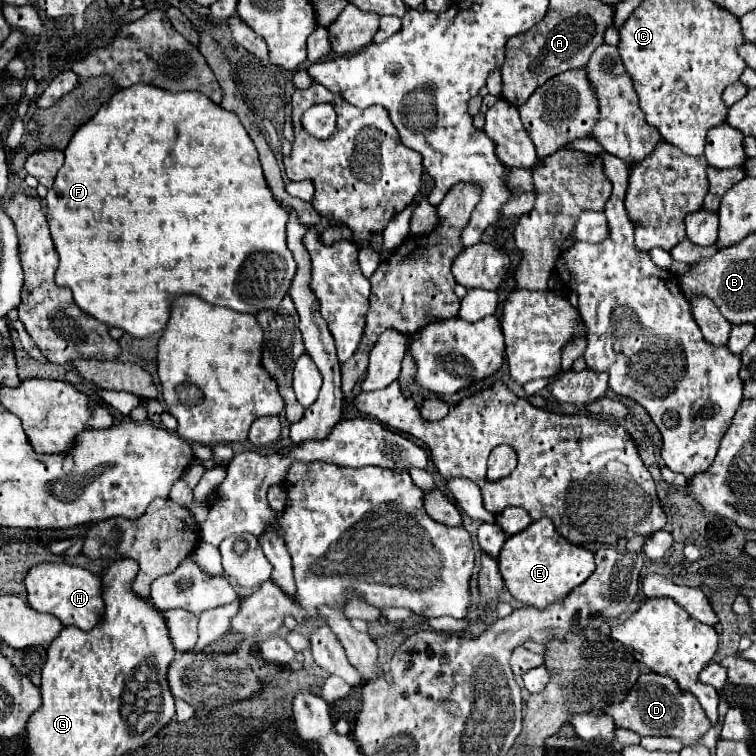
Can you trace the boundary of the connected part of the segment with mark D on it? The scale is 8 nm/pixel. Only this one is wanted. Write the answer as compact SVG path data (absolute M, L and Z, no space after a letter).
M658 673L640 675L636 685L632 687L632 691L622 703L610 705L604 709L594 709L592 713L608 713L614 719L616 727L630 729L642 737L646 735L678 737L684 745L696 743L700 735L704 735L710 729L708 717L700 707L700 703L696 701L696 697L692 693L680 691L680 687L670 677L664 677Z

